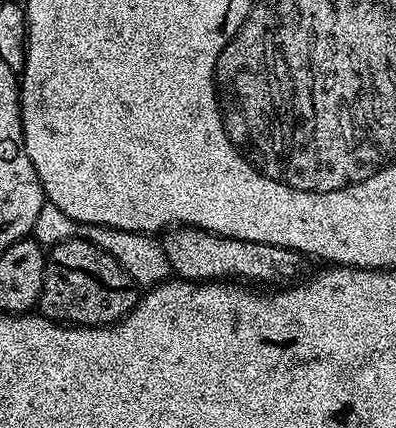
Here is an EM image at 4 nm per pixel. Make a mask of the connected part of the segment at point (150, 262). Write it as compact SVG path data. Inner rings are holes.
M44 203L40 207L40 215L36 215L32 236L43 247L58 245L61 241L71 241L73 237L79 237L82 241L98 245L104 251L108 251L108 255L112 255L112 259L116 259L116 263L120 263L120 267L124 267L124 271L128 271L128 275L132 275L132 279L140 287L159 285L161 281L165 281L171 276L168 255L164 255L157 236L148 233L120 231L103 225L80 225L78 222L68 219L68 215L64 215L64 211L60 211L60 207L49 203Z

